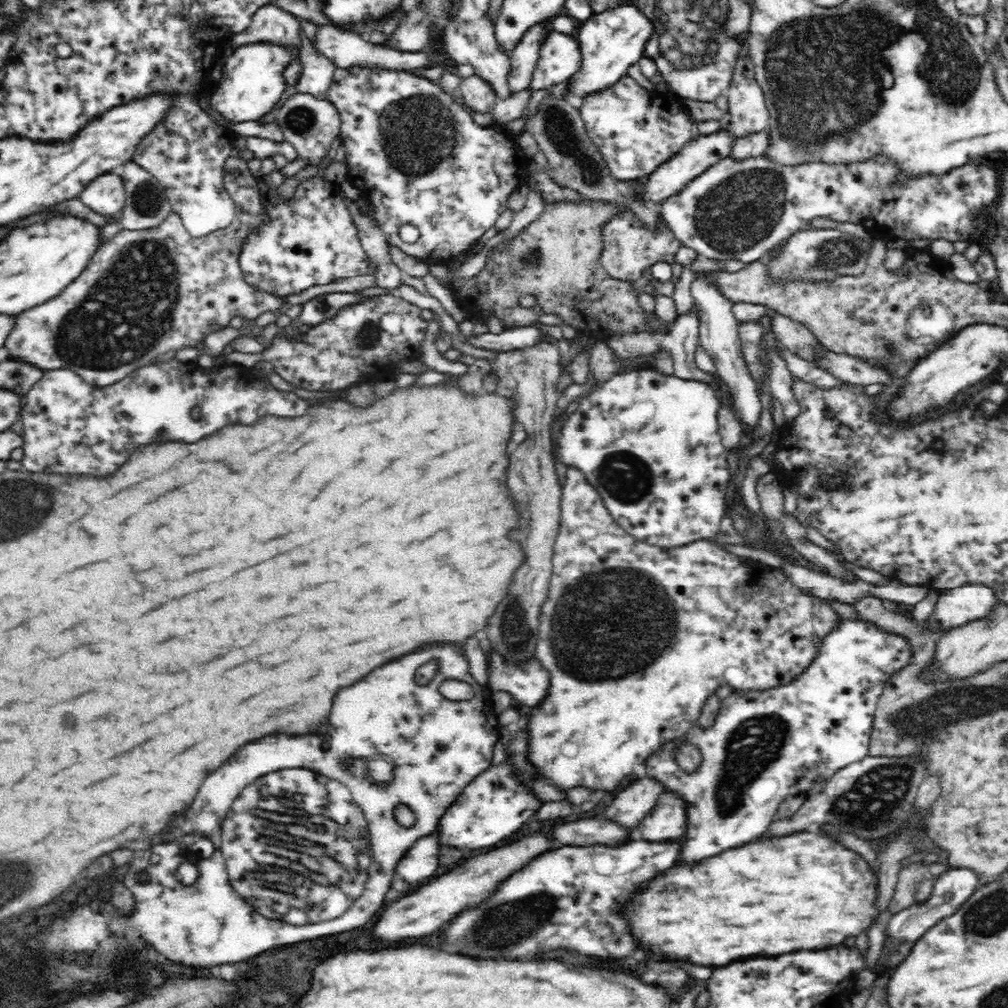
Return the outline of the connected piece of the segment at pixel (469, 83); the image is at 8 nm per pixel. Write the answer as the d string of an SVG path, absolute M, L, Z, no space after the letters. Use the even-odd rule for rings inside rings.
M479 76L461 77L458 88L459 98L476 114L493 112L497 98L492 89Z

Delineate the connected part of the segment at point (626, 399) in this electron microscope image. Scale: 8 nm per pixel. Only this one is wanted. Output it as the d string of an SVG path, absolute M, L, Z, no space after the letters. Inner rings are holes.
M656 369L628 370L622 374L614 373L606 382L596 386L590 394L586 394L578 402L578 408L568 414L556 436L554 444L554 458L564 464L578 468L588 482L601 494L606 507L611 512L614 520L637 539L653 543L661 547L675 547L694 542L695 540L714 539L721 533L721 524L726 516L727 483L730 479L728 471L728 449L721 441L717 432L717 398L716 391L703 382L678 378L676 375L665 375Z

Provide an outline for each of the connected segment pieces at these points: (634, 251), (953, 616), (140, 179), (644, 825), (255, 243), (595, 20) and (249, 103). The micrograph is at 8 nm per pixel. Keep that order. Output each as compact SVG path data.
M622 208L616 209L600 226L600 236L603 244L603 251L601 262L604 269L612 275L612 277L623 280L633 281L638 278L642 278L646 272L651 271L654 264L658 262L664 262L668 264L671 273L671 267L678 264L676 260L676 254L678 254L678 248L681 242L668 230L665 225L660 222L660 232L650 232L644 228L642 222L639 221L638 217L630 209Z
M968 585L960 588L953 588L946 592L939 593L938 601L934 606L931 615L925 620L923 634L942 634L965 625L968 622L990 618L1000 608L1001 602L994 594L994 589L986 585Z
M131 161L116 166L112 172L121 178L125 188L121 228L144 230L160 226L173 208L156 178Z
M662 792L653 810L640 823L640 839L646 842L674 842L678 840L686 826L682 803L674 794Z
M270 174L258 179L261 214L239 244L239 277L246 287L278 298L302 294L314 286L368 274L370 260L358 237L353 211L336 184L318 175L302 178L290 198L280 194L280 185L268 182Z
M620 6L620 8L606 12L592 13L586 20L578 22L572 35L579 52L579 65L564 81L562 99L580 98L580 100L584 100L584 98L588 98L592 94L602 92L602 90L614 86L614 83L618 82L618 79L627 73L627 68L642 58L641 48L644 46L646 37L650 34L650 31L649 20L646 20L641 12L638 12L631 6Z
M246 44L235 48L224 60L222 74L212 93L204 98L204 106L212 108L214 114L230 124L258 121L263 115L275 108L280 93L286 88L282 70L292 62L292 55L275 44Z

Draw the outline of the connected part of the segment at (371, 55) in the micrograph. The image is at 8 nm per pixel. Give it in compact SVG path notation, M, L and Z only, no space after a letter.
M331 26L318 27L316 43L322 49L322 53L325 56L330 56L331 60L338 67L347 67L348 65L380 65L413 71L414 68L420 68L417 71L421 72L422 68L431 66L430 62L432 62L430 54L424 52L424 50L417 50L416 52L388 50L387 48L382 48L381 45L370 43L365 37L342 32Z

